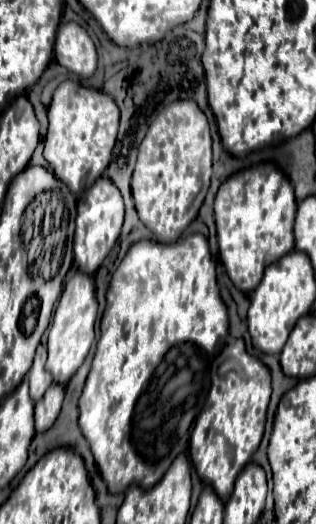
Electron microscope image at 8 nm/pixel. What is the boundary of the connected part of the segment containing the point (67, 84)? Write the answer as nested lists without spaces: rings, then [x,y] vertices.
[[[65,80],[57,86],[53,100],[49,104],[49,130],[45,136],[45,160],[49,162],[55,176],[63,180],[71,192],[79,194],[85,188],[89,188],[107,168],[111,160],[111,150],[115,146],[117,130],[119,130],[119,106],[109,94],[95,88],[81,86],[79,82],[73,82],[73,80]]]

